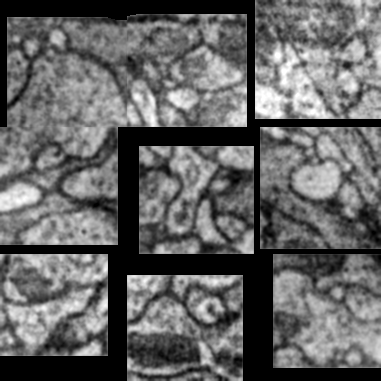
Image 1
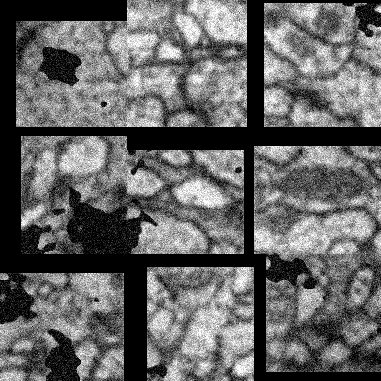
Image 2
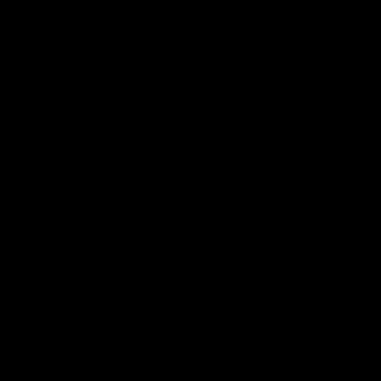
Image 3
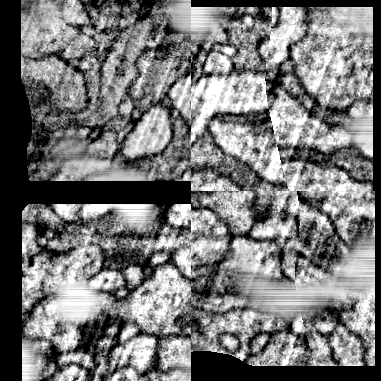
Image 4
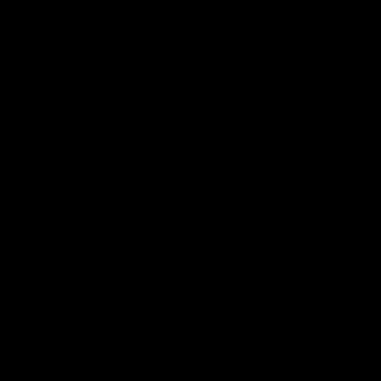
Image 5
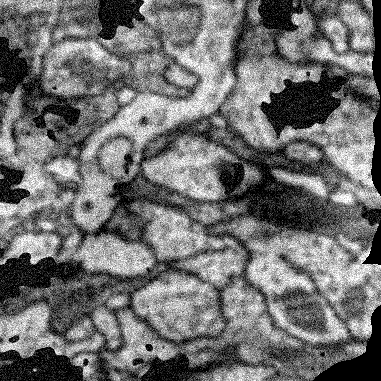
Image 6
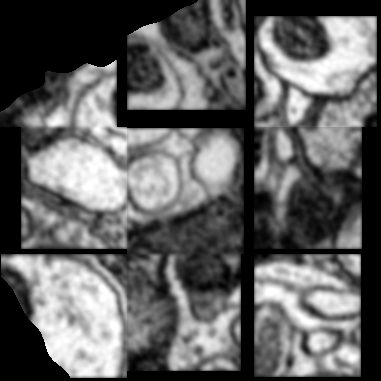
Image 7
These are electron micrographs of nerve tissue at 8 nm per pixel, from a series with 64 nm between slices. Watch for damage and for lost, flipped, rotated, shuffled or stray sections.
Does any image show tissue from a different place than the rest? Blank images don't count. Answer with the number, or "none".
7

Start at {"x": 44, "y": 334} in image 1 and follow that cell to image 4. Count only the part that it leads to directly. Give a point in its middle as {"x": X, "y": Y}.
{"x": 310, "y": 231}

